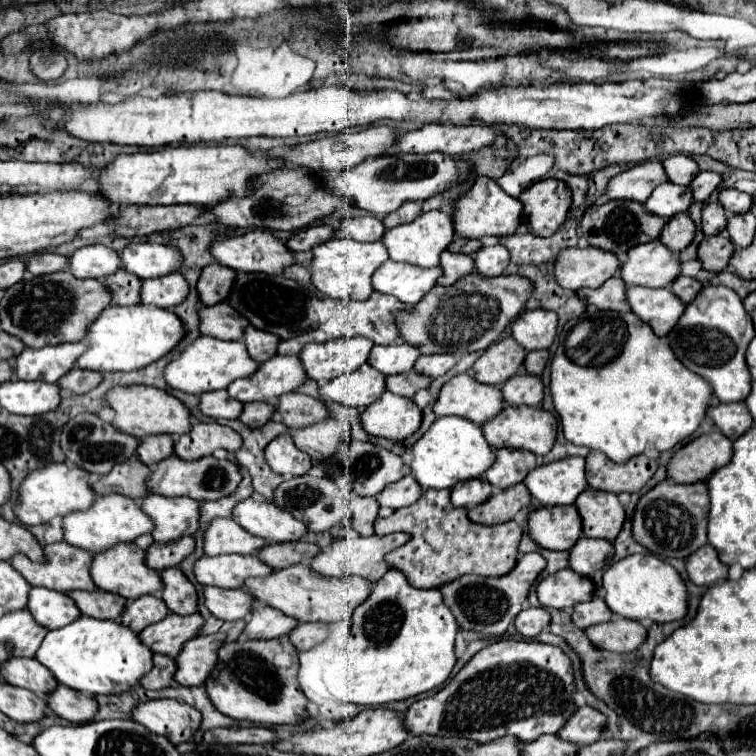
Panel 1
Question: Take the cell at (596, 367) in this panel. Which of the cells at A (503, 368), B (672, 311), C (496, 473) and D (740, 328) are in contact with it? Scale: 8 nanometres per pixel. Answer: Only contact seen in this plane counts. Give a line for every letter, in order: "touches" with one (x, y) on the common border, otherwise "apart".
A: apart
B: touches (646, 324)
C: apart
D: touches (689, 368)

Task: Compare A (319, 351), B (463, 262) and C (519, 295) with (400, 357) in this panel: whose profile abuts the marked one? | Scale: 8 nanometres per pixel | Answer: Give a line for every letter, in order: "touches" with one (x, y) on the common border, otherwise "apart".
A: touches (369, 352)
B: apart
C: touches (412, 346)

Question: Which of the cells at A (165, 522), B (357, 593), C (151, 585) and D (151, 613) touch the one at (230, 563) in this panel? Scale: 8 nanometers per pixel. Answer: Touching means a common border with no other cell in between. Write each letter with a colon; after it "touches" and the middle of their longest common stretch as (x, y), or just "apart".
A: apart
B: touches (255, 576)
C: apart
D: apart

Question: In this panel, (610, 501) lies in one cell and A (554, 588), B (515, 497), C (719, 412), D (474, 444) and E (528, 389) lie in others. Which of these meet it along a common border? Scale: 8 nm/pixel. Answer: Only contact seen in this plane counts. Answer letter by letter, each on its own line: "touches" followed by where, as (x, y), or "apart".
A: apart
B: apart
C: apart
D: apart
E: apart

